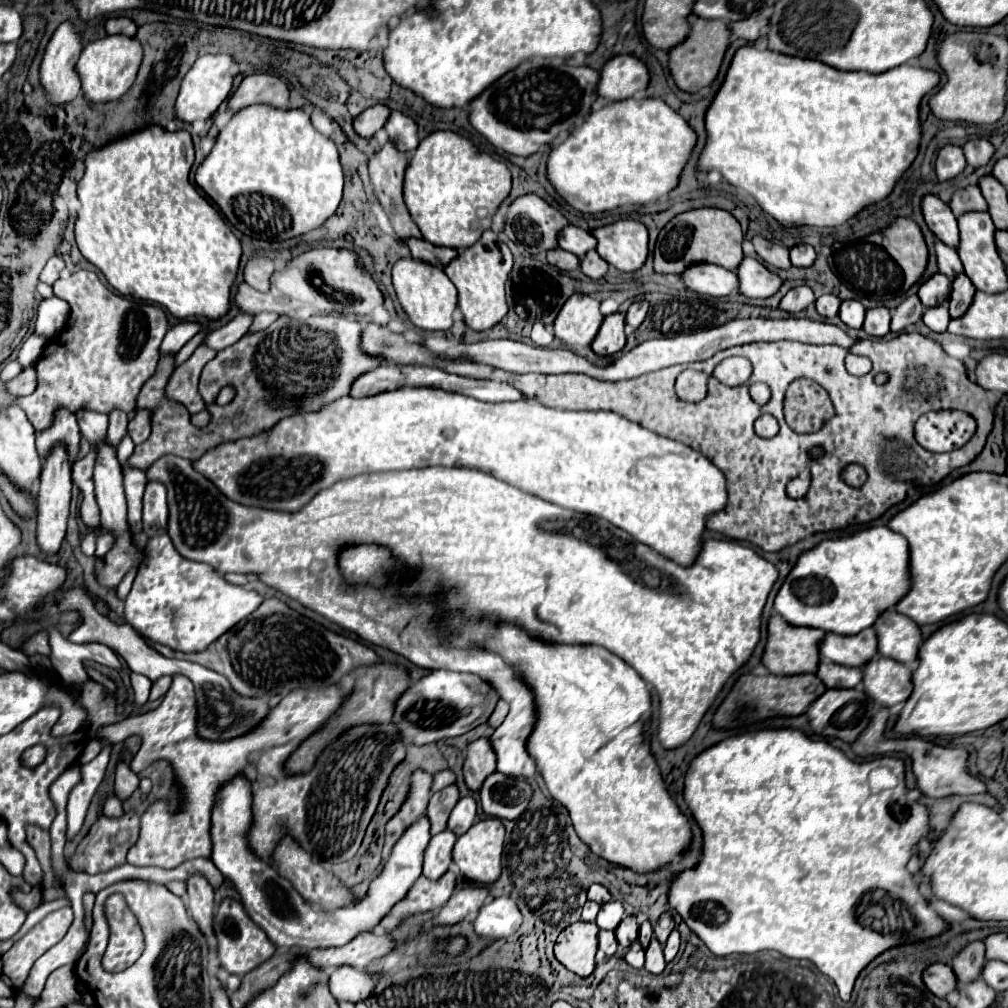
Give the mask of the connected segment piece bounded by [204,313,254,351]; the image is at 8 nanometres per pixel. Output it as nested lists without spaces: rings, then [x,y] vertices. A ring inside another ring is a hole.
[[[242,313],[242,315],[234,317],[228,325],[224,325],[224,327],[212,331],[212,333],[206,337],[204,343],[210,345],[212,349],[220,351],[220,349],[224,349],[224,347],[236,343],[238,339],[242,339],[242,337],[248,333],[252,321],[254,321],[254,315],[250,315],[250,313]]]

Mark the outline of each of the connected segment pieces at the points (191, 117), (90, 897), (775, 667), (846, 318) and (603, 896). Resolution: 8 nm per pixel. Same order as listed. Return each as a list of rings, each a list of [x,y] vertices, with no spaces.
[[[208,53],[208,55],[198,57],[182,81],[182,87],[180,87],[180,93],[176,99],[176,117],[186,123],[192,123],[200,117],[202,119],[212,117],[212,113],[220,107],[220,103],[228,97],[228,93],[232,89],[232,81],[234,81],[232,71],[238,71],[238,65],[232,59],[232,55],[228,55],[228,53],[216,53],[216,55]]]
[[[86,893],[83,896],[84,911],[85,911],[85,925],[88,931],[90,931],[92,927],[91,913],[92,913],[94,901],[95,901],[95,894],[93,893]]]
[[[772,617],[768,623],[768,643],[764,649],[762,663],[772,675],[804,675],[804,673],[816,673],[820,663],[820,643],[824,641],[826,633],[820,629],[810,627],[792,627],[784,623],[780,617]]]
[[[842,301],[840,305],[840,313],[838,317],[852,329],[860,329],[862,323],[864,323],[864,313],[866,309],[862,307],[862,303],[856,303],[856,301]]]
[[[592,885],[588,889],[588,899],[602,905],[602,903],[608,903],[610,901],[610,893],[608,893],[608,889],[604,885]]]

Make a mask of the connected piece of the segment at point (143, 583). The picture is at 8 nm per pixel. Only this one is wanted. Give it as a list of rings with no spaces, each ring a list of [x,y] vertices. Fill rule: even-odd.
[[[168,535],[150,537],[144,551],[144,563],[126,597],[124,621],[152,641],[184,653],[204,651],[214,639],[228,631],[228,627],[234,627],[262,603],[256,591],[228,583],[212,565],[184,559]]]

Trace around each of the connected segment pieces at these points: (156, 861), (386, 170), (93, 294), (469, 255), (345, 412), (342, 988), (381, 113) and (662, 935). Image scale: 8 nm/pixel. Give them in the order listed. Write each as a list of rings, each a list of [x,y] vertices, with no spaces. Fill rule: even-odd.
[[[174,675],[172,685],[158,709],[154,709],[152,713],[142,715],[142,717],[128,717],[118,723],[102,725],[96,731],[98,741],[104,741],[104,739],[106,741],[124,741],[130,735],[142,737],[142,747],[140,747],[138,755],[132,759],[134,773],[140,773],[156,759],[168,759],[174,765],[178,781],[184,781],[184,787],[186,787],[188,795],[192,797],[192,799],[184,799],[184,811],[180,811],[176,815],[170,815],[168,811],[152,811],[152,817],[142,817],[140,839],[128,851],[128,863],[138,865],[138,867],[154,865],[154,867],[162,867],[162,869],[174,869],[180,863],[194,859],[194,857],[210,859],[210,855],[212,855],[212,835],[210,835],[212,809],[214,809],[220,787],[224,787],[224,783],[228,783],[236,775],[248,779],[252,785],[252,823],[246,833],[248,835],[246,839],[248,839],[248,847],[252,847],[252,853],[260,855],[262,861],[272,863],[274,849],[280,843],[280,839],[286,835],[290,835],[294,841],[298,841],[298,845],[304,847],[304,851],[308,851],[312,855],[312,859],[328,861],[328,863],[342,863],[342,861],[352,859],[364,839],[368,823],[372,821],[372,817],[378,809],[380,797],[384,793],[384,787],[388,785],[390,775],[394,773],[396,765],[400,765],[400,761],[404,759],[404,753],[390,753],[394,743],[400,743],[400,731],[398,731],[396,723],[356,725],[356,727],[348,729],[332,745],[328,745],[320,753],[320,757],[316,759],[316,763],[310,771],[298,773],[298,775],[288,775],[284,771],[284,763],[288,761],[288,757],[310,735],[320,731],[320,727],[342,707],[344,699],[346,699],[346,691],[340,685],[330,685],[326,689],[318,689],[318,691],[296,689],[296,691],[290,691],[268,713],[268,717],[264,719],[264,723],[260,723],[260,727],[256,727],[256,731],[252,731],[240,739],[232,739],[232,741],[224,741],[224,743],[204,741],[196,735],[196,729],[194,729],[194,723],[196,723],[194,687],[184,675]]]
[[[386,141],[372,157],[370,157],[370,179],[372,179],[372,185],[374,185],[374,191],[386,211],[386,215],[390,217],[390,223],[392,223],[392,229],[394,229],[394,235],[396,239],[408,239],[408,237],[422,237],[418,225],[414,223],[410,211],[406,209],[406,203],[404,203],[404,195],[402,195],[402,189],[404,189],[404,173],[406,173],[406,167],[410,163],[410,155],[408,153],[402,153],[396,149],[396,145],[392,141]]]
[[[76,271],[68,277],[62,277],[54,283],[54,293],[70,303],[70,317],[66,327],[60,331],[54,341],[48,343],[44,355],[36,363],[38,371],[38,387],[32,395],[20,397],[14,403],[20,405],[36,431],[52,425],[52,411],[56,407],[66,409],[92,409],[98,413],[108,413],[112,409],[132,411],[136,409],[136,395],[142,383],[156,371],[156,363],[160,359],[160,343],[168,331],[168,319],[162,307],[148,305],[144,301],[130,301],[110,291],[94,271]]]
[[[488,229],[484,235],[468,249],[458,251],[458,255],[444,267],[446,275],[458,289],[458,307],[464,315],[464,321],[474,331],[484,331],[502,321],[508,313],[504,283],[512,269],[512,253],[506,243],[498,239],[498,235]]]
[[[398,387],[392,391],[382,391],[370,397],[362,397],[362,399],[354,399],[354,397],[340,397],[324,407],[320,407],[318,411],[296,411],[286,419],[280,419],[274,427],[254,435],[254,437],[244,437],[238,441],[228,441],[228,443],[220,443],[218,447],[212,447],[210,451],[206,451],[200,459],[192,461],[192,467],[202,473],[206,479],[210,479],[216,487],[220,487],[220,491],[242,505],[248,507],[262,507],[262,509],[278,509],[278,511],[298,511],[300,507],[304,507],[304,503],[308,503],[308,499],[312,499],[312,495],[316,495],[316,491],[322,491],[324,487],[330,487],[336,481],[342,479],[350,479],[356,477],[360,473],[376,473],[376,471],[394,471],[394,469],[418,469],[418,467],[434,467],[434,465],[442,465],[442,467],[468,467],[468,469],[478,469],[484,471],[496,479],[508,481],[516,487],[520,487],[522,491],[528,491],[540,499],[548,499],[550,503],[556,503],[560,507],[568,507],[572,511],[580,511],[586,515],[594,515],[600,519],[610,521],[612,525],[624,529],[626,533],[630,533],[636,541],[648,545],[650,549],[654,549],[656,553],[660,553],[662,557],[674,561],[680,567],[690,567],[696,557],[698,551],[702,547],[702,535],[706,529],[706,519],[718,511],[722,511],[728,503],[728,495],[726,495],[726,477],[724,473],[720,473],[720,469],[716,469],[712,465],[712,461],[708,461],[704,455],[700,455],[698,451],[694,451],[692,447],[682,447],[678,441],[660,437],[616,413],[608,413],[608,411],[564,411],[564,409],[548,409],[546,405],[540,405],[536,401],[516,401],[516,403],[484,403],[484,401],[476,401],[472,397],[466,395],[452,395],[448,391],[440,391],[436,387]]]
[[[342,965],[334,969],[328,977],[328,989],[338,1001],[358,1003],[370,997],[382,973],[370,973],[368,969],[354,969]]]
[[[386,105],[368,107],[364,113],[360,113],[354,119],[354,129],[362,137],[372,137],[378,129],[382,129],[386,125],[388,117],[390,117],[390,107],[386,107]]]
[[[666,913],[666,915],[662,915],[662,917],[660,917],[660,921],[654,925],[654,935],[656,935],[656,939],[664,945],[664,943],[666,943],[666,939],[668,939],[668,935],[672,933],[672,929],[674,929],[672,915],[670,915],[670,913]]]

